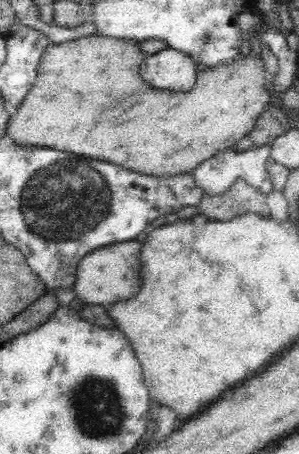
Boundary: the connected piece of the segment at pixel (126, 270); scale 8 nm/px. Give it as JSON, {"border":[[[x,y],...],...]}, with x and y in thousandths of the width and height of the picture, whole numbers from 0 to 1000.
{"border":[[[435,529],[401,537],[351,540],[274,566],[258,584],[258,615],[244,626],[251,650],[304,672],[368,672],[368,667],[415,663],[415,659],[435,659],[441,650],[455,650],[455,641],[468,637],[468,570],[462,570],[462,562],[472,557],[472,537],[462,529]]]}

